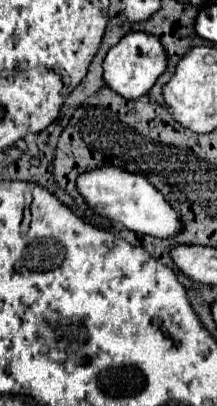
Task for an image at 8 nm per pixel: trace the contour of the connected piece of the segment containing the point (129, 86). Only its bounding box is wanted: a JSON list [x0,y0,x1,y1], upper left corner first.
[102,32,166,98]

